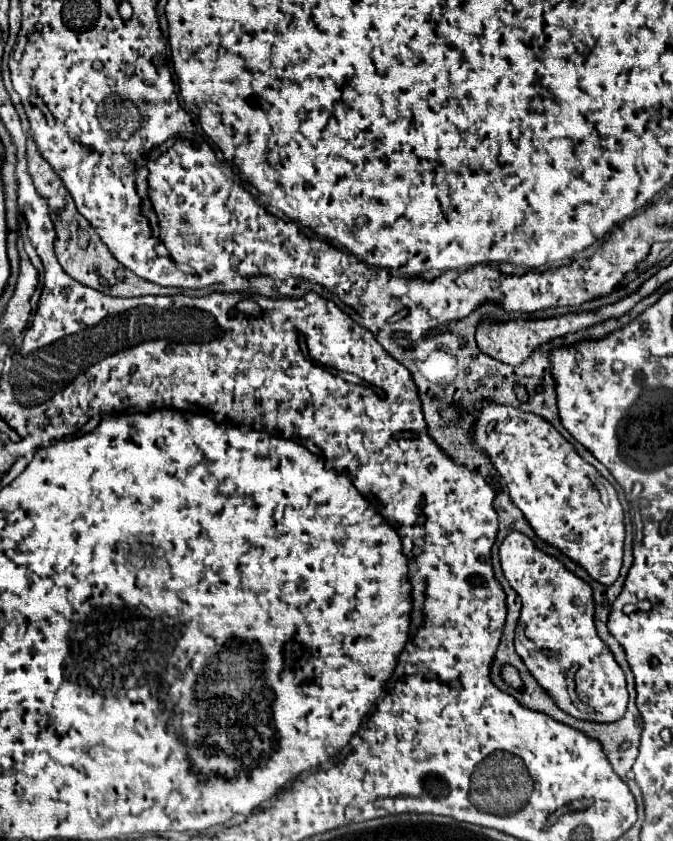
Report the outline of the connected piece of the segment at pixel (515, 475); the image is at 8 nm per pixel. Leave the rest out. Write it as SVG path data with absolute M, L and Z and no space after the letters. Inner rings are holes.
M491 404L483 406L481 418L475 426L477 436L485 436L481 450L489 452L495 468L499 470L501 478L509 486L509 496L515 506L519 506L537 532L537 536L551 546L557 546L563 554L583 566L591 578L597 582L615 582L621 568L623 558L623 506L619 504L617 490L591 466L587 464L575 448L541 416L527 414L519 408L511 408L505 404Z

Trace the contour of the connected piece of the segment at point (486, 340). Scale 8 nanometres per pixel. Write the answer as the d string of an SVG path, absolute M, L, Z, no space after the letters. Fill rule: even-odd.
M599 310L592 311L592 312L579 312L579 313L568 313L565 315L558 315L550 318L539 318L537 320L509 320L509 322L501 322L501 324L489 324L489 322L483 322L483 324L479 324L479 328L477 328L477 346L479 346L479 350L483 352L483 354L487 354L487 356L491 356L491 358L495 358L495 360L499 360L499 362L503 362L503 364L509 364L509 366L519 366L519 364L523 364L533 352L537 352L537 350L541 350L545 344L549 344L551 340L555 340L555 338L564 337L565 334L573 334L578 332L579 330L587 329L593 325L596 325L600 322L608 320L611 316L603 316L603 320L595 320L595 316L591 316L593 312L599 312Z

